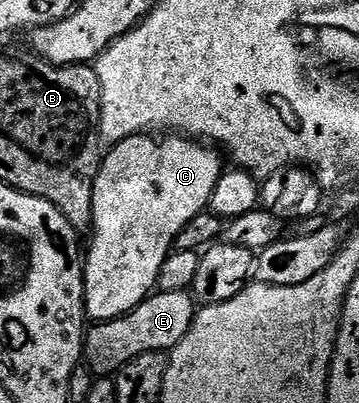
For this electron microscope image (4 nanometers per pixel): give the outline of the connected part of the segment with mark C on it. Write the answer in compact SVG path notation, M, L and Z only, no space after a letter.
M141 135L124 139L103 156L92 195L90 250L85 250L82 274L86 316L91 322L114 321L131 313L155 292L160 267L170 258L180 231L196 215L207 212L212 191L216 191L216 183L224 172L217 152L209 144L182 135Z

